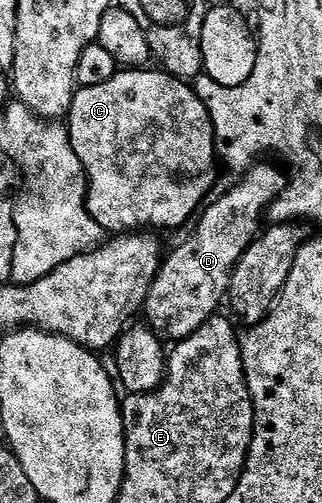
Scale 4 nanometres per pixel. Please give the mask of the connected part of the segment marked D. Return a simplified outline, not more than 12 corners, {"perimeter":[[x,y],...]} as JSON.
{"perimeter":[[252,164],[166,254],[146,324],[182,339],[220,312],[285,184]]}

